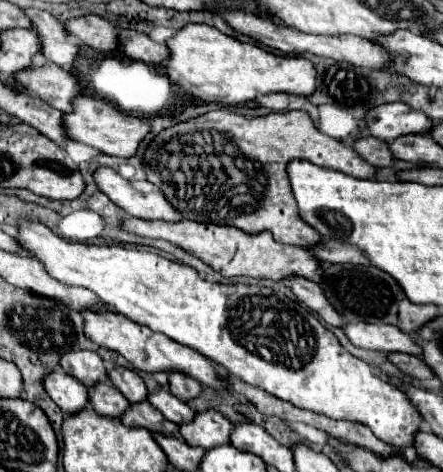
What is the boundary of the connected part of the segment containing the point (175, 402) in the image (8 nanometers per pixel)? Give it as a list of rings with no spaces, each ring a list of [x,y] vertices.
[[[159,389],[159,391],[151,391],[147,401],[159,409],[163,413],[165,419],[181,425],[181,423],[191,423],[191,419],[195,417],[195,413],[191,411],[191,407],[183,401],[179,401],[175,395],[169,393],[169,389]]]

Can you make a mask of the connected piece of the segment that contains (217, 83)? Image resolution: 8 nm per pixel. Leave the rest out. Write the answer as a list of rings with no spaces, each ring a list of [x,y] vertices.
[[[189,23],[167,39],[169,57],[165,71],[169,79],[187,95],[203,103],[237,105],[255,99],[257,93],[293,93],[311,95],[315,91],[315,67],[303,57],[279,57],[253,43],[243,43],[221,33],[217,27],[203,23]]]

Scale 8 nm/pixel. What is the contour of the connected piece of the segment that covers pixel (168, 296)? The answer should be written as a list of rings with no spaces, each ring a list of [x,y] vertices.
[[[23,221],[17,239],[33,257],[43,261],[49,275],[53,275],[57,281],[65,283],[67,287],[91,289],[103,303],[115,307],[131,321],[145,325],[155,333],[163,333],[169,339],[203,353],[217,365],[225,367],[229,375],[235,375],[253,387],[261,387],[263,391],[283,401],[289,401],[295,407],[325,413],[333,419],[363,423],[373,431],[375,437],[379,437],[383,443],[389,443],[391,447],[405,451],[415,447],[415,435],[421,431],[419,425],[423,423],[423,417],[419,415],[413,401],[409,401],[407,393],[401,387],[375,375],[363,359],[353,357],[349,351],[345,351],[339,339],[295,299],[289,299],[283,293],[259,285],[249,287],[209,283],[199,277],[197,269],[149,251],[125,249],[119,245],[107,247],[71,243],[61,239],[59,235],[53,235],[53,231],[43,223]]]

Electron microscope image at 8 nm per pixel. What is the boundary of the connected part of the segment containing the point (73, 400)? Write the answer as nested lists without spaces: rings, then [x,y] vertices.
[[[61,369],[49,373],[43,383],[45,383],[45,391],[49,393],[49,397],[59,405],[59,409],[65,415],[79,413],[89,403],[87,387],[83,383],[79,383],[77,379],[65,375]]]

